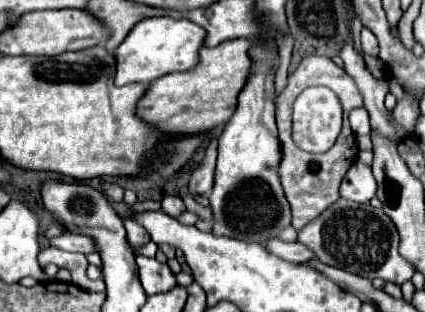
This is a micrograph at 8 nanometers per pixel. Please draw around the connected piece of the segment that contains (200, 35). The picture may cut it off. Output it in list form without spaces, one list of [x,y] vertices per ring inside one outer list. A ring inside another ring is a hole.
[[[149,17],[129,31],[125,41],[117,49],[117,75],[115,83],[151,83],[163,75],[175,71],[189,71],[199,63],[199,49],[203,47],[207,31],[189,19]]]

